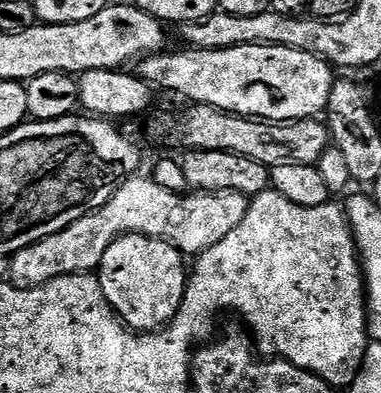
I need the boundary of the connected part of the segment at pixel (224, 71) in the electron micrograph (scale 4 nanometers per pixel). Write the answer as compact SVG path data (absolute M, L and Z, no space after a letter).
M240 45L239 47L229 47L228 49L212 49L211 51L203 51L201 49L185 49L186 51L173 51L167 49L159 51L157 55L147 55L137 64L137 74L141 75L147 83L153 85L159 92L171 91L174 95L179 95L182 99L190 99L191 104L203 103L204 105L212 105L221 111L227 111L233 115L248 115L252 119L271 119L274 123L280 121L288 121L289 119L313 119L321 116L328 105L328 97L334 88L334 80L336 71L331 64L325 59L317 59L312 53L304 53L300 49L288 49L287 47L265 47L264 45Z

